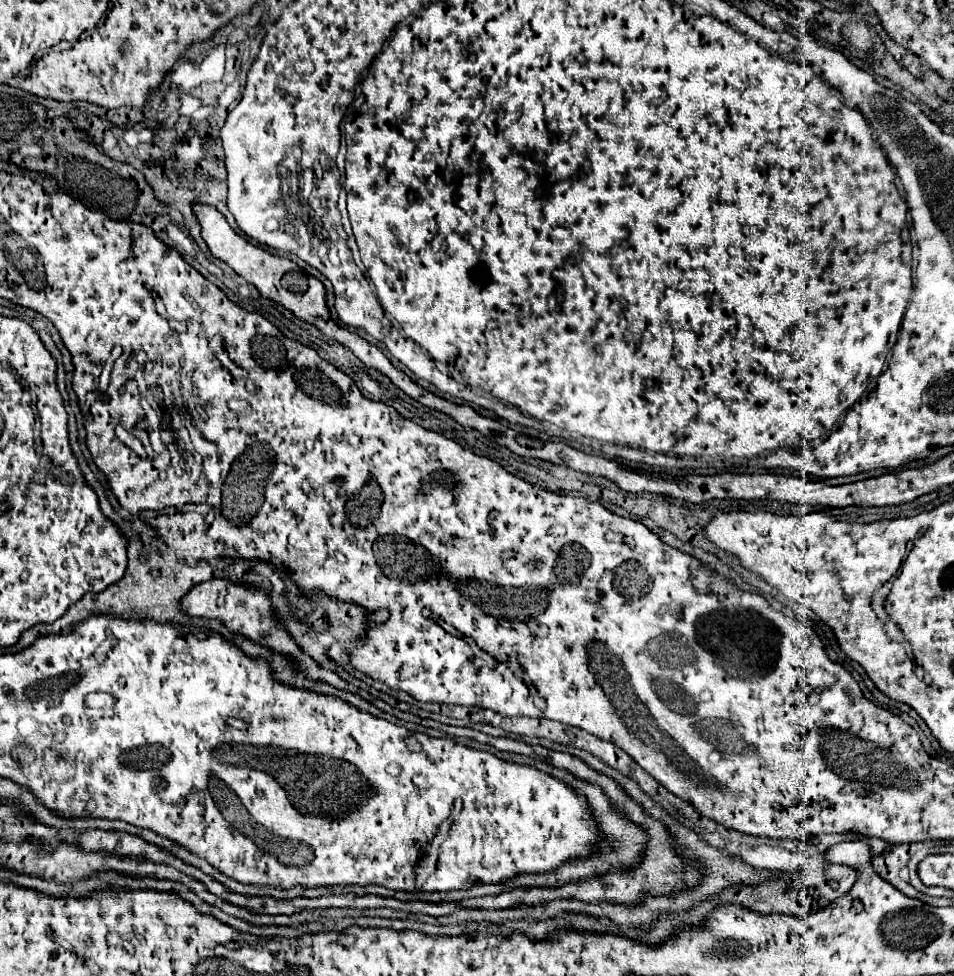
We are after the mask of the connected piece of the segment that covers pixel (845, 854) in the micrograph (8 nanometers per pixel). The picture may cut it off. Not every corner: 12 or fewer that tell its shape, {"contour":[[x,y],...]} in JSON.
{"contour":[[844,841],[828,848],[826,865],[872,869],[870,847]]}

